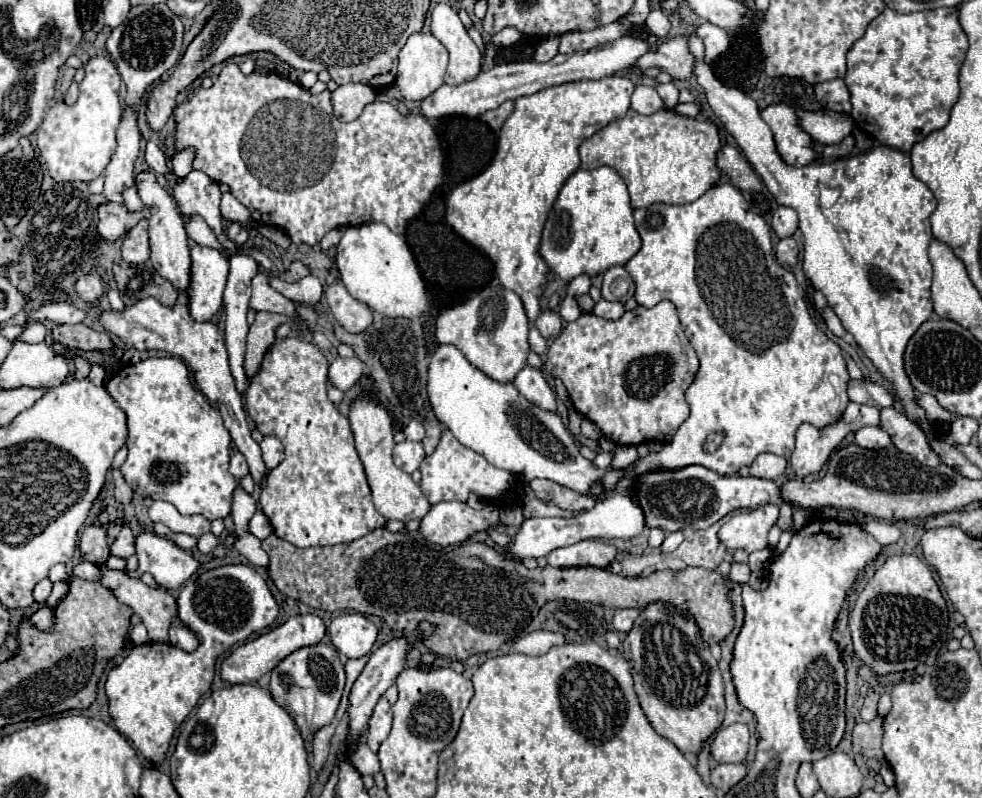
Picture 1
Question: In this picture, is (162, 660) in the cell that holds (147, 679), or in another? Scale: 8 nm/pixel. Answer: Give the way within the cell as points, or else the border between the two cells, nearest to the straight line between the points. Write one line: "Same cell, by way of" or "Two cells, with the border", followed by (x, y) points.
Same cell, by way of (151, 669)

